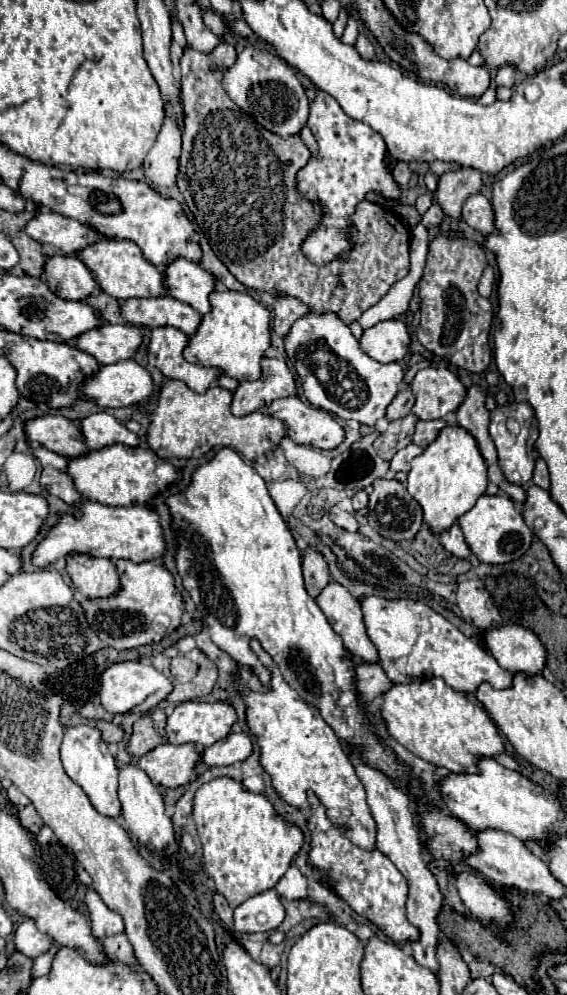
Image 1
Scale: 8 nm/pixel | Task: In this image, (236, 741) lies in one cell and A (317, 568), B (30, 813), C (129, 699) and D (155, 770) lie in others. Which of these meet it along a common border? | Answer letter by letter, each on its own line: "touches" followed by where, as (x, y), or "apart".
A: apart
B: apart
C: apart
D: touches (199, 756)

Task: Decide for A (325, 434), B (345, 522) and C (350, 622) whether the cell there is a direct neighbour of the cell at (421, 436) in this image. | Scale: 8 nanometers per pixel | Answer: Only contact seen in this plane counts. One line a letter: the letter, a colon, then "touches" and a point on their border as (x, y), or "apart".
A: apart
B: apart
C: apart

